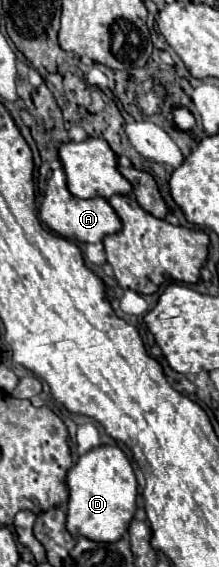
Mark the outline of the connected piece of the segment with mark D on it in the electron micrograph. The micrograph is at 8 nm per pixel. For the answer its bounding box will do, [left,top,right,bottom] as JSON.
[65,445,137,543]

